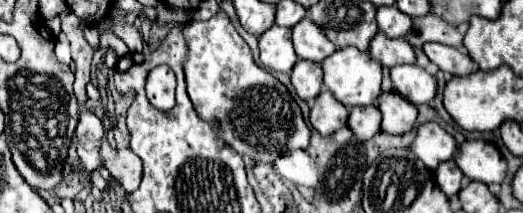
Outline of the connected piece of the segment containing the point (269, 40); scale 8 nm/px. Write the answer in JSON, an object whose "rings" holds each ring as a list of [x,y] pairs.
{"rings":[[[271,26],[267,32],[259,38],[259,50],[261,50],[261,64],[269,68],[271,72],[291,72],[297,54],[291,44],[291,28],[283,26]]]}

